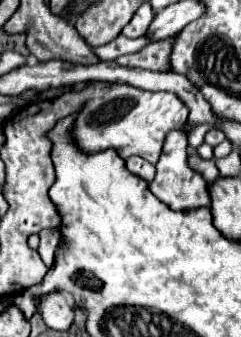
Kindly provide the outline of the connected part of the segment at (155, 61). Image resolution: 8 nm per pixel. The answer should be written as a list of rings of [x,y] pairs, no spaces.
[[[172,39],[150,43],[136,53],[118,57],[116,61],[118,61],[118,65],[124,65],[124,67],[140,67],[140,69],[150,69],[150,71],[170,71],[168,69],[170,47],[172,47]]]

